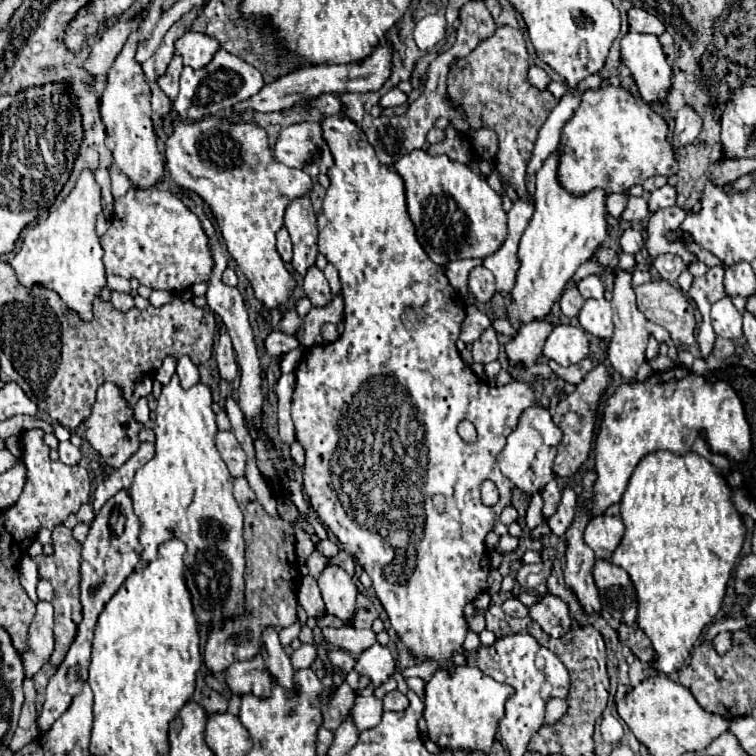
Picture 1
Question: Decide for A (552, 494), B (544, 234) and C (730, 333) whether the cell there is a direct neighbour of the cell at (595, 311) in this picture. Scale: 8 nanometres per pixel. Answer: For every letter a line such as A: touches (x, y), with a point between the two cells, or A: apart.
A: apart
B: apart
C: apart

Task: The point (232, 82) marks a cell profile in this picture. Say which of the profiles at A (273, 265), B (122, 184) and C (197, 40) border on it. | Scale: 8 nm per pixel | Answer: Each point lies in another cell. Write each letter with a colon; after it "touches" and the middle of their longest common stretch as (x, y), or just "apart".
A: touches (198, 120)
B: apart
C: touches (206, 64)

